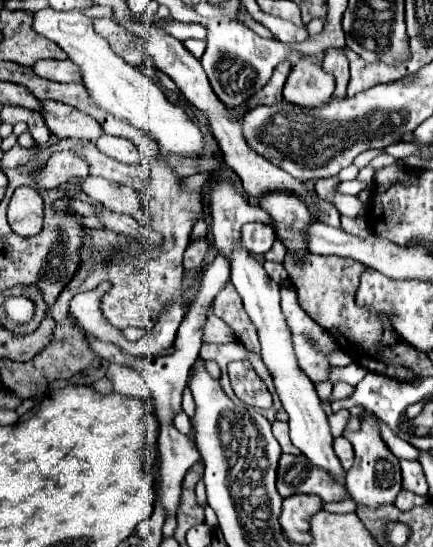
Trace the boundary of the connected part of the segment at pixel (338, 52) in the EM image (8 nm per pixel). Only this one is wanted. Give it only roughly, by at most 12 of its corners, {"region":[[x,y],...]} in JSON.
{"region":[[330,48],[322,66],[336,78],[334,96],[346,96],[348,58],[344,48]]}

